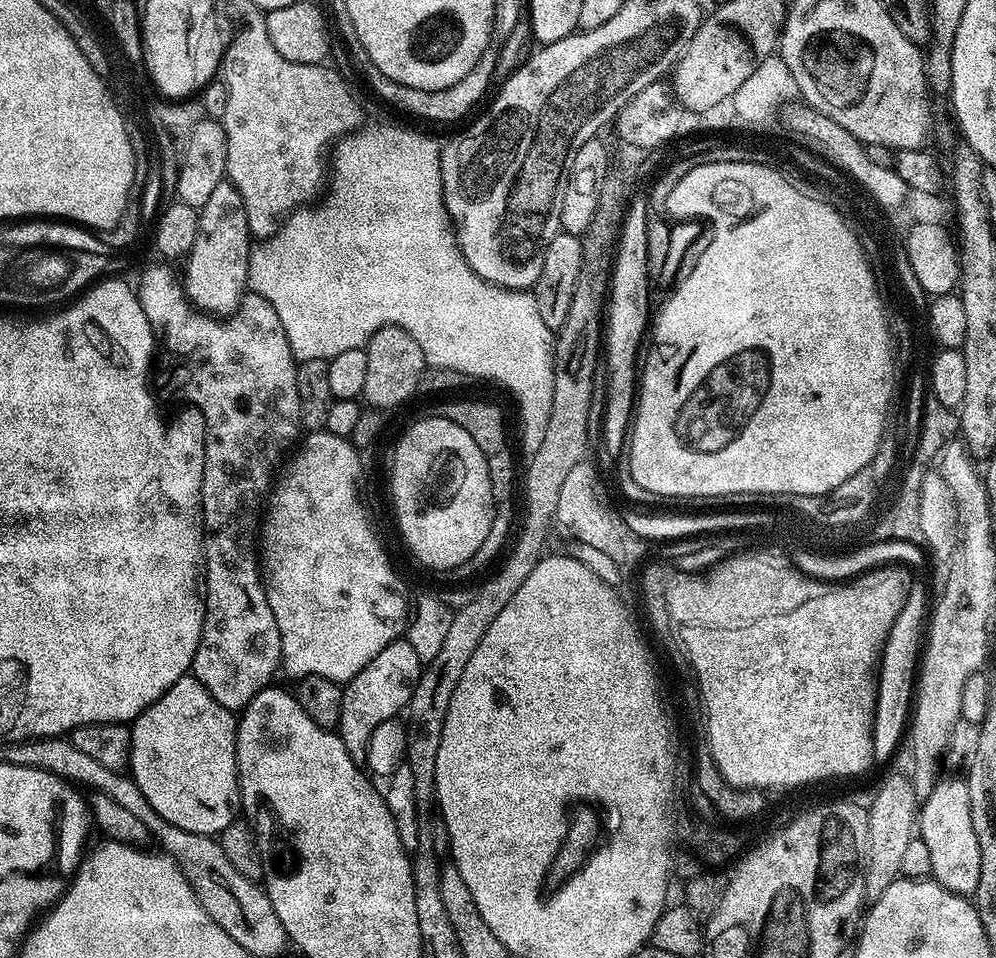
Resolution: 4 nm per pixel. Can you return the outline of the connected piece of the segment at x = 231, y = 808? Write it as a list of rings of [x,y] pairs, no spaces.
[[[189,674],[174,682],[162,698],[158,698],[142,713],[131,721],[131,748],[127,767],[138,790],[146,796],[146,802],[154,810],[182,830],[191,834],[215,837],[237,823],[236,808],[241,807],[240,777],[236,774],[236,725],[237,717],[222,706]]]

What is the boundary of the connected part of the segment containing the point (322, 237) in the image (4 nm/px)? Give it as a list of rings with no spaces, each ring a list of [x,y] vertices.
[[[370,124],[361,126],[355,132],[350,132],[336,141],[330,152],[330,179],[327,181],[326,195],[323,199],[315,206],[297,208],[274,235],[253,247],[248,258],[248,288],[255,295],[266,298],[270,306],[274,306],[274,314],[278,314],[278,322],[282,322],[282,330],[286,330],[290,350],[298,362],[310,358],[333,360],[338,354],[342,354],[342,350],[364,348],[369,338],[380,328],[394,327],[406,330],[410,338],[414,338],[414,342],[422,346],[425,365],[446,367],[447,370],[458,370],[480,380],[493,380],[496,384],[505,384],[512,391],[512,396],[520,407],[520,420],[524,423],[524,444],[528,447],[527,451],[536,452],[538,446],[542,446],[554,398],[553,329],[548,328],[546,322],[542,322],[542,314],[538,314],[538,302],[531,291],[499,288],[497,284],[486,282],[478,274],[474,274],[474,270],[470,270],[458,246],[456,230],[444,205],[440,169],[441,145],[435,144],[426,133],[415,132],[412,128],[399,128],[396,124]]]

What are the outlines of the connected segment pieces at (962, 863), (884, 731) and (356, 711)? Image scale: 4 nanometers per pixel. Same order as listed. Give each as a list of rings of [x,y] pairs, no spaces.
[[[960,776],[937,779],[931,794],[923,797],[918,808],[918,836],[930,850],[931,879],[959,896],[971,897],[979,880],[979,848],[970,818],[967,782]]]
[[[916,582],[909,585],[906,602],[891,626],[887,642],[881,652],[878,665],[875,718],[872,723],[873,761],[880,764],[894,752],[899,740],[903,739],[910,714],[910,703],[914,694],[916,673],[920,660],[924,627],[926,624],[926,590]]]
[[[401,638],[390,642],[386,650],[370,658],[370,662],[366,662],[366,666],[362,666],[362,670],[358,670],[358,674],[343,685],[338,734],[356,761],[362,762],[366,758],[366,746],[370,746],[370,734],[374,734],[374,729],[382,722],[397,719],[407,709],[421,671],[422,663],[417,652],[407,639]]]

